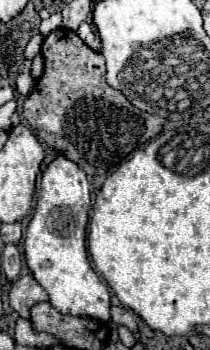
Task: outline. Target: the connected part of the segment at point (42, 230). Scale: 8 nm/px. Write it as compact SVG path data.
M58 155L42 173L38 203L28 223L28 231L24 239L24 257L34 279L48 291L50 305L56 311L64 315L96 317L98 321L108 321L110 319L110 293L108 293L106 283L102 283L102 279L96 275L86 253L88 209L90 209L90 183L86 179L86 173L68 157Z

